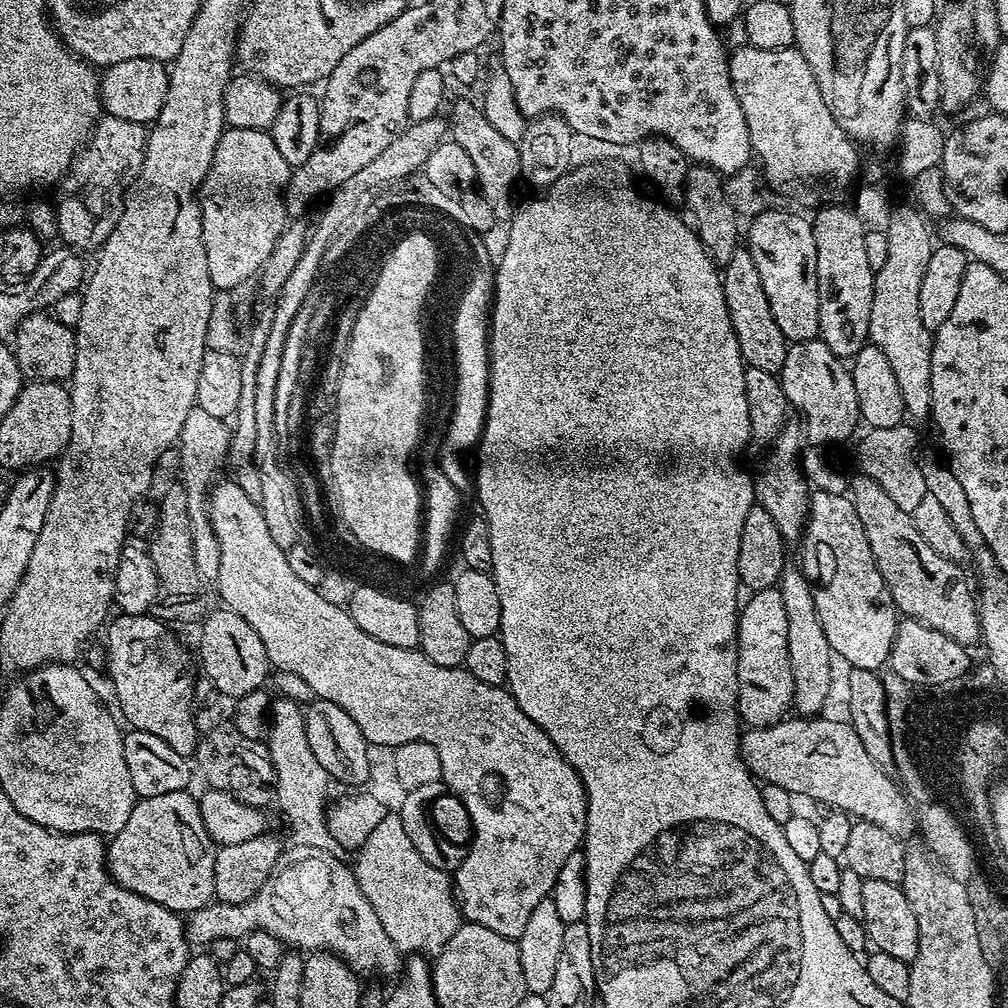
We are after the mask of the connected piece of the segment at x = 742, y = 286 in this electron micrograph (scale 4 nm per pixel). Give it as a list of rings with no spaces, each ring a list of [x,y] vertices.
[[[737,247],[734,258],[722,266],[724,293],[726,294],[726,310],[730,310],[730,326],[734,326],[734,334],[738,338],[738,350],[742,350],[742,358],[749,368],[780,373],[782,362],[786,362],[788,339],[778,330],[778,322],[774,322],[774,314],[770,314],[770,302],[766,299],[766,290],[762,290],[762,277],[754,267],[754,258],[750,258],[747,247]]]

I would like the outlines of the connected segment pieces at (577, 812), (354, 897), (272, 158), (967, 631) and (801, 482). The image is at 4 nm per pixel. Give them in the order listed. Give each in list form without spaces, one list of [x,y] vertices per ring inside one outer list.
[[[224,478],[224,481],[222,480],[211,489],[206,500],[206,511],[210,526],[218,538],[220,562],[214,588],[215,591],[216,588],[220,591],[220,596],[224,599],[221,600],[223,607],[238,614],[238,618],[246,618],[246,622],[250,622],[250,630],[254,630],[254,634],[258,634],[258,638],[262,638],[262,646],[266,646],[269,665],[276,672],[298,674],[298,678],[302,678],[302,682],[306,682],[306,686],[310,686],[315,699],[325,700],[334,703],[335,706],[340,706],[358,724],[358,729],[362,730],[369,745],[376,747],[377,744],[380,748],[393,750],[404,743],[421,740],[434,746],[441,763],[443,783],[450,789],[451,795],[460,799],[463,811],[466,813],[467,823],[470,825],[470,843],[465,851],[464,861],[458,865],[454,873],[454,888],[458,893],[458,903],[463,919],[470,924],[486,926],[486,930],[494,930],[494,934],[502,934],[506,938],[519,941],[522,930],[526,930],[526,922],[530,922],[530,914],[534,914],[534,906],[538,906],[538,902],[551,897],[555,879],[558,878],[559,870],[565,865],[566,858],[570,854],[574,854],[576,849],[579,849],[584,843],[588,799],[584,793],[584,783],[578,778],[574,766],[570,766],[570,762],[564,760],[558,746],[554,746],[554,742],[550,742],[548,735],[537,724],[530,722],[530,718],[526,718],[526,714],[522,714],[518,702],[514,702],[512,693],[508,691],[507,687],[478,682],[478,678],[474,678],[474,674],[470,674],[463,666],[458,668],[438,666],[438,662],[430,662],[430,658],[426,658],[426,654],[416,648],[386,646],[386,642],[378,642],[378,638],[370,638],[370,634],[366,634],[366,630],[362,630],[362,626],[358,626],[354,622],[354,618],[350,618],[347,607],[326,602],[317,585],[302,582],[302,578],[298,578],[298,574],[294,574],[288,561],[288,553],[278,546],[278,542],[274,542],[274,537],[270,534],[269,527],[266,526],[266,518],[262,514],[259,503],[252,500],[250,494],[246,494],[246,490],[242,490],[242,486],[235,484],[232,479]]]
[[[296,845],[285,847],[278,862],[274,862],[274,870],[270,870],[270,878],[262,882],[262,890],[258,890],[258,894],[254,894],[250,902],[241,904],[213,902],[191,913],[186,920],[186,931],[193,945],[206,946],[214,942],[214,938],[234,938],[239,941],[255,930],[273,935],[292,950],[303,950],[308,954],[333,952],[334,955],[342,957],[352,967],[353,972],[363,974],[365,977],[368,975],[396,978],[402,971],[402,953],[386,934],[381,919],[370,906],[356,881],[353,869],[334,854],[317,847]]]
[[[228,128],[220,135],[210,170],[200,185],[200,217],[202,218],[202,238],[206,246],[206,266],[210,270],[213,289],[235,290],[239,284],[255,277],[261,266],[270,258],[286,223],[284,192],[288,184],[290,169],[286,158],[278,154],[271,135],[264,130]]]
[[[856,474],[856,477],[854,475],[851,477],[850,484],[851,484],[850,499],[851,499],[852,505],[854,506],[854,510],[858,510],[858,518],[862,518],[862,530],[866,530],[866,542],[870,542],[870,550],[874,554],[874,562],[878,566],[878,570],[882,574],[882,578],[886,582],[886,586],[890,590],[890,594],[892,595],[892,603],[895,604],[897,613],[903,614],[909,620],[917,620],[918,622],[922,622],[926,626],[930,626],[930,630],[938,630],[938,634],[946,634],[946,638],[954,638],[954,642],[958,642],[959,644],[962,644],[965,646],[973,646],[972,644],[979,645],[981,643],[982,637],[980,634],[980,610],[978,607],[978,600],[977,600],[977,597],[974,595],[973,585],[970,583],[970,580],[969,580],[970,585],[968,585],[968,580],[966,577],[964,577],[963,570],[960,569],[961,565],[957,563],[957,561],[950,560],[948,559],[948,557],[943,556],[942,554],[938,554],[938,550],[934,550],[934,546],[930,546],[928,543],[926,543],[925,540],[922,538],[922,534],[918,534],[918,530],[914,526],[914,522],[912,521],[912,513],[899,508],[898,505],[894,503],[894,498],[890,498],[890,494],[886,494],[886,490],[882,490],[882,486],[878,486],[878,482],[874,482],[874,478],[870,478],[869,476],[866,476],[863,474]]]
[[[796,422],[785,423],[778,438],[772,441],[768,456],[768,472],[755,477],[756,503],[762,505],[766,514],[774,518],[774,526],[778,526],[778,534],[786,542],[796,542],[804,533],[804,523],[808,519],[808,497],[810,485],[804,478],[801,464],[802,449],[805,447],[806,437],[801,425]]]

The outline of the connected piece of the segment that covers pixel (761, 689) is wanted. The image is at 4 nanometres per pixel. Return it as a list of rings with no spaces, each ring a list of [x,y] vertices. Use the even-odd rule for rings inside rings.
[[[779,587],[767,588],[751,593],[747,597],[749,600],[743,601],[742,607],[738,612],[736,621],[736,649],[738,650],[738,710],[740,719],[748,728],[765,728],[771,724],[777,724],[779,720],[785,719],[793,707],[792,699],[794,698],[794,674],[790,674],[790,650],[786,650],[786,609],[782,606],[782,594]]]

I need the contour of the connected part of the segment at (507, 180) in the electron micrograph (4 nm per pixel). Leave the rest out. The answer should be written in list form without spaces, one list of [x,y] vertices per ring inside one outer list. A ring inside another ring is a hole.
[[[456,100],[452,104],[452,124],[450,120],[450,139],[466,154],[474,164],[476,186],[478,194],[486,200],[486,204],[493,211],[495,219],[507,221],[513,215],[512,183],[519,181],[519,150],[517,141],[510,138],[502,138],[494,126],[484,116],[483,107],[479,103],[471,104],[468,100]]]

